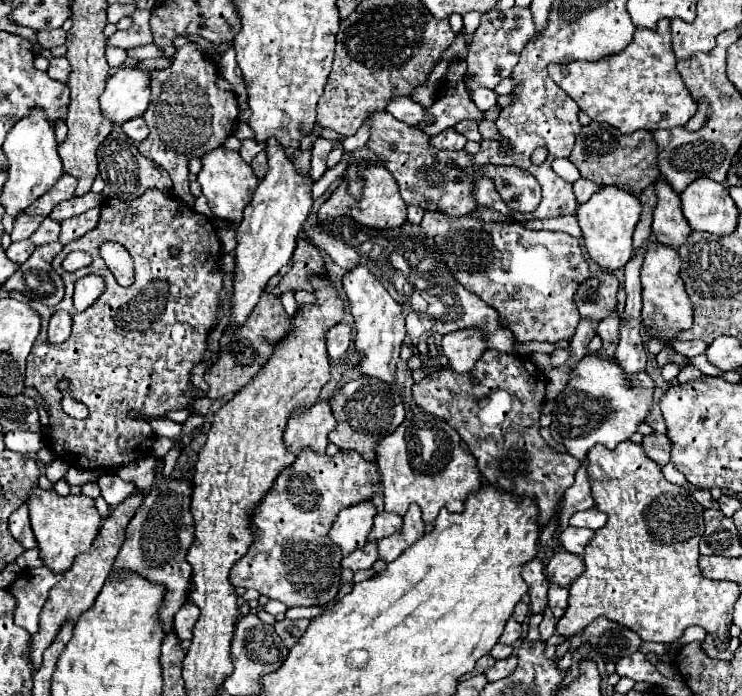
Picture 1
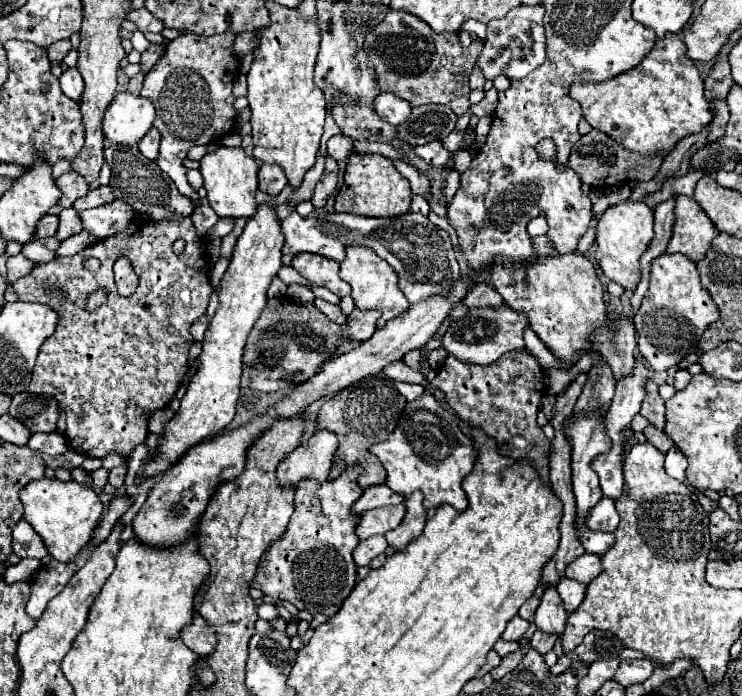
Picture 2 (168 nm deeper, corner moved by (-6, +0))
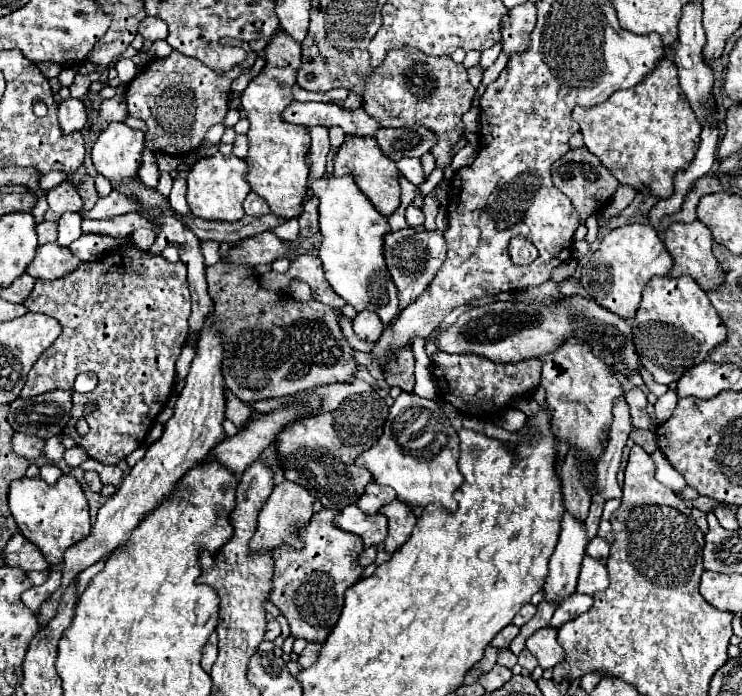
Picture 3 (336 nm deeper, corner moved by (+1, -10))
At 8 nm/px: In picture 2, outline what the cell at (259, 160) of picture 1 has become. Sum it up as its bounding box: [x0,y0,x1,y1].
[259,164,287,196]

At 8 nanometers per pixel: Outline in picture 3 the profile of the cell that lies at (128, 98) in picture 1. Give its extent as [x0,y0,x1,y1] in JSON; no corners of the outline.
[92,122,144,188]

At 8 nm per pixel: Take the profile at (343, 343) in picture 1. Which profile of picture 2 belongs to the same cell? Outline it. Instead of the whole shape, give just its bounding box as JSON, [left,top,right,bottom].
[343,308,379,342]

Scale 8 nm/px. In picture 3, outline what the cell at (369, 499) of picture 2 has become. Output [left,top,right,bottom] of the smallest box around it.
[358,482,396,514]

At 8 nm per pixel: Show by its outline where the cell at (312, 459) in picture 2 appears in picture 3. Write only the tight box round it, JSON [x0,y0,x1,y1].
[250,482,312,554]

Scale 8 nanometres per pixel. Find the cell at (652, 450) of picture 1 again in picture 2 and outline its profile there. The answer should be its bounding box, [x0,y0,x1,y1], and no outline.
[643,426,675,452]

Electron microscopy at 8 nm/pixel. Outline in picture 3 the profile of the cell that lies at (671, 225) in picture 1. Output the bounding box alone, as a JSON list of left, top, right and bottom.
[662,222,724,292]

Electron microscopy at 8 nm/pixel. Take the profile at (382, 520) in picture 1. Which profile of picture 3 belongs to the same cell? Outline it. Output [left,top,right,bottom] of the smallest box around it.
[334,504,388,548]

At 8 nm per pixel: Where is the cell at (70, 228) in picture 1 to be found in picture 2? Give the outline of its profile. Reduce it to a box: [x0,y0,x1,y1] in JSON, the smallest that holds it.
[79,200,135,240]

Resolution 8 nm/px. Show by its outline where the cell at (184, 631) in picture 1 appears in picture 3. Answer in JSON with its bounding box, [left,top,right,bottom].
[200,634,218,672]

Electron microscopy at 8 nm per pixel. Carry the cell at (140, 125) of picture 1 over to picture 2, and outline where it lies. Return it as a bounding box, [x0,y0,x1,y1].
[137,126,161,160]

